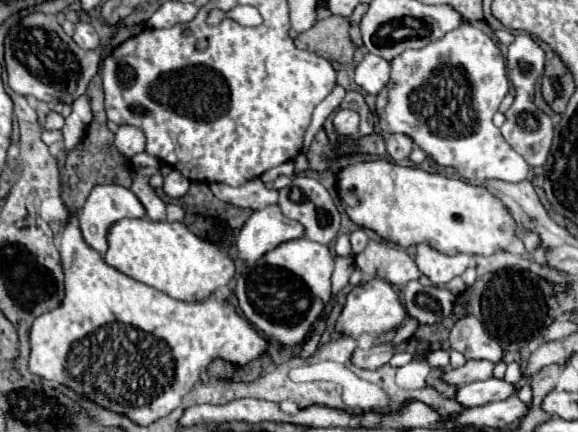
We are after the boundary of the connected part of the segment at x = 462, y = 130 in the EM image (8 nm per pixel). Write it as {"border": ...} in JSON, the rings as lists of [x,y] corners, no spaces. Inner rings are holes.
{"border":[[[461,23],[457,29],[449,31],[435,43],[421,49],[407,49],[391,61],[391,79],[381,95],[377,95],[375,115],[379,117],[379,127],[385,133],[403,133],[413,139],[435,163],[443,167],[455,167],[461,177],[469,181],[483,183],[485,179],[501,181],[523,181],[529,175],[527,161],[503,139],[501,131],[493,125],[493,115],[499,109],[501,99],[509,91],[509,79],[505,69],[505,59],[497,43],[471,23]],[[387,99],[405,99],[403,111],[389,107]]]}

